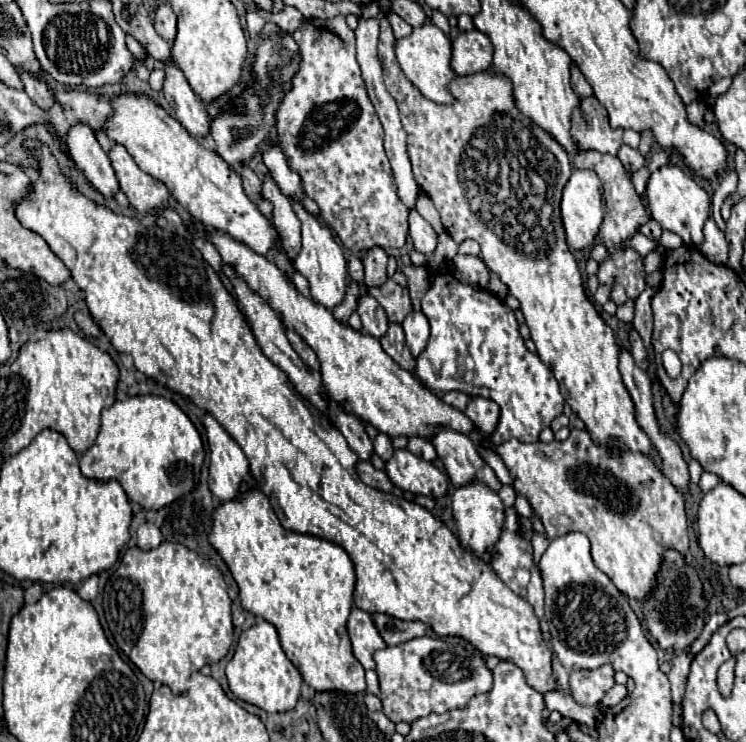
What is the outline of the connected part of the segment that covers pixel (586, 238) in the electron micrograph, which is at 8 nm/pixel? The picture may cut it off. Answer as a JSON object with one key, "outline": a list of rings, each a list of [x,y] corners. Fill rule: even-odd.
{"outline":[[[572,171],[570,181],[564,187],[562,193],[562,203],[560,203],[560,213],[562,213],[562,225],[566,231],[566,243],[572,251],[584,249],[594,243],[598,235],[598,227],[604,217],[604,201],[602,201],[602,185],[600,179],[594,171]]]}

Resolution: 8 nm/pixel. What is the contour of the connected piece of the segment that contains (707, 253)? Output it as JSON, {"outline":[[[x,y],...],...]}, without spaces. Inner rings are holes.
{"outline":[[[710,217],[704,225],[704,241],[698,245],[698,251],[714,263],[726,265],[728,263],[728,243],[724,233],[718,229],[718,225],[714,223],[714,219]]]}

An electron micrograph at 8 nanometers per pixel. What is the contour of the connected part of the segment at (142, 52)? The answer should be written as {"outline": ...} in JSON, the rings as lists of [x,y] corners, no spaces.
{"outline":[[[126,35],[126,47],[128,47],[128,51],[130,51],[132,59],[134,59],[134,67],[140,65],[140,63],[144,63],[144,59],[146,59],[148,53],[146,53],[146,47],[138,39]]]}

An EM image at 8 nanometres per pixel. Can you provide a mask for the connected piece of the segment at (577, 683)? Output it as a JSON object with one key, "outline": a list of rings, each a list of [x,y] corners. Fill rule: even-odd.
{"outline":[[[602,665],[598,669],[582,669],[582,671],[570,673],[570,691],[580,705],[600,703],[612,685],[614,685],[612,665]]]}

